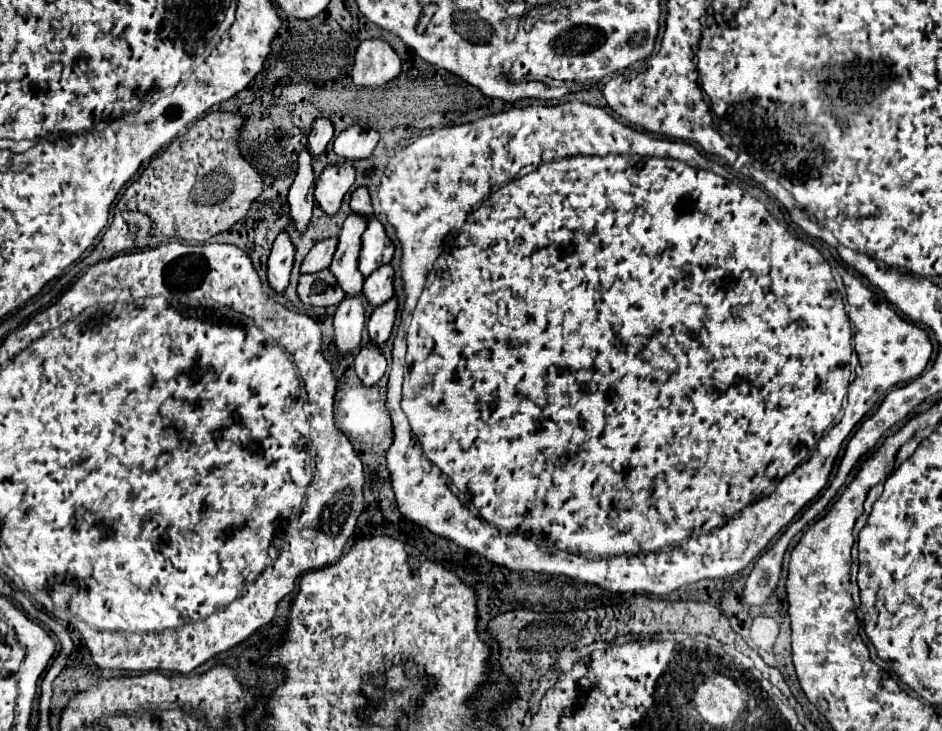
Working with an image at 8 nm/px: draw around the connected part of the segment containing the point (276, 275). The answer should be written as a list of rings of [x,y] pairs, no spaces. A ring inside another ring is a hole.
[[[281,233],[271,249],[269,261],[267,261],[267,279],[275,293],[283,293],[289,285],[289,273],[293,267],[293,255],[295,247],[289,241],[287,233]]]

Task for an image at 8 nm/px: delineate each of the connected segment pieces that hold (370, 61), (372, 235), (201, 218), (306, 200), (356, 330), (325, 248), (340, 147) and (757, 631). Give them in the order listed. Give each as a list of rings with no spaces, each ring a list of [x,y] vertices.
[[[369,39],[357,47],[351,79],[359,87],[381,87],[401,73],[401,59],[387,41]]]
[[[373,219],[369,221],[365,233],[363,233],[363,243],[361,243],[361,253],[359,253],[359,271],[363,277],[369,277],[375,269],[381,265],[389,263],[393,257],[393,243],[387,237],[383,225]]]
[[[211,111],[171,145],[151,159],[149,167],[133,181],[117,203],[117,211],[143,211],[151,219],[147,246],[158,247],[167,239],[207,241],[243,219],[249,205],[261,195],[259,173],[239,153],[239,129],[245,119],[235,113]]]
[[[307,149],[301,151],[299,171],[297,171],[297,177],[287,195],[291,223],[299,235],[303,235],[307,231],[307,225],[309,225],[311,213],[313,213],[315,179],[313,179],[313,171],[311,171],[311,161],[313,161],[313,157],[309,155],[309,151]]]
[[[345,297],[337,311],[335,311],[335,319],[333,319],[333,327],[335,327],[335,351],[337,357],[343,359],[347,357],[353,349],[359,347],[361,343],[361,333],[363,333],[363,321],[365,321],[365,313],[363,313],[363,297]]]
[[[335,237],[317,243],[317,245],[307,253],[305,261],[301,263],[301,273],[307,275],[307,273],[317,273],[317,271],[327,269],[327,267],[331,265],[335,247],[337,247],[337,239],[335,239]]]
[[[351,125],[333,141],[333,151],[347,161],[359,161],[367,159],[373,153],[377,141],[377,131],[367,131],[359,125]]]
[[[757,617],[751,625],[751,639],[761,651],[773,651],[779,635],[779,625],[771,617]]]

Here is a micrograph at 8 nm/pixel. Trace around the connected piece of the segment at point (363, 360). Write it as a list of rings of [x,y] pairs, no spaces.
[[[369,345],[369,347],[363,347],[359,351],[359,355],[355,357],[355,373],[357,377],[369,387],[369,385],[375,385],[383,373],[385,373],[385,367],[387,367],[387,361],[385,357],[381,355],[379,347],[377,345]]]

